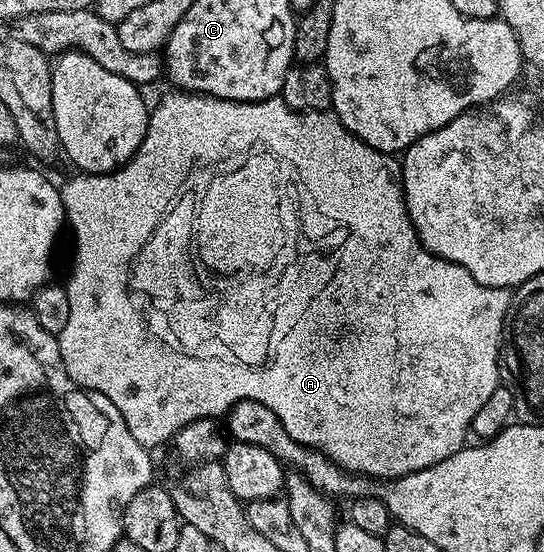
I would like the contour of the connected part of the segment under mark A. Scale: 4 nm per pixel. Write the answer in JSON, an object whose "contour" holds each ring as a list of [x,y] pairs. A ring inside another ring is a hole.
{"contour":[[[173,90],[170,93],[170,96],[165,96],[158,102],[157,108],[155,104],[150,111],[147,134],[139,150],[135,150],[135,154],[122,168],[116,168],[114,172],[73,174],[77,176],[71,177],[66,184],[60,185],[61,201],[65,207],[65,223],[70,229],[73,227],[73,269],[69,272],[69,281],[64,281],[63,284],[71,314],[67,317],[67,326],[63,326],[60,336],[56,337],[59,364],[66,377],[72,380],[76,387],[83,388],[86,392],[98,392],[103,394],[103,398],[111,398],[115,410],[123,414],[123,422],[127,422],[127,430],[131,430],[135,442],[139,442],[150,450],[156,450],[160,444],[168,445],[179,429],[191,422],[224,417],[229,409],[234,408],[240,400],[254,400],[267,406],[267,410],[271,410],[271,414],[279,418],[283,430],[287,430],[287,434],[295,438],[295,442],[317,449],[328,460],[335,461],[344,471],[358,476],[367,476],[377,482],[398,480],[400,476],[427,470],[427,466],[435,466],[435,462],[443,462],[443,458],[451,458],[451,454],[460,452],[466,447],[468,440],[465,439],[470,439],[475,414],[479,414],[483,402],[487,402],[487,398],[495,394],[500,381],[497,379],[500,376],[502,379],[503,376],[499,361],[503,356],[503,333],[505,316],[509,313],[510,289],[483,286],[475,282],[475,278],[471,278],[471,274],[467,274],[463,266],[455,262],[447,262],[427,251],[421,245],[417,231],[413,229],[413,223],[407,214],[405,185],[401,182],[401,165],[398,157],[367,146],[367,142],[363,142],[355,134],[348,132],[336,116],[329,112],[296,112],[279,98],[255,102],[235,102],[234,100],[220,100],[214,96],[203,96],[200,92]],[[132,196],[138,196],[138,200],[134,204],[128,204],[125,200],[131,199]]]}

